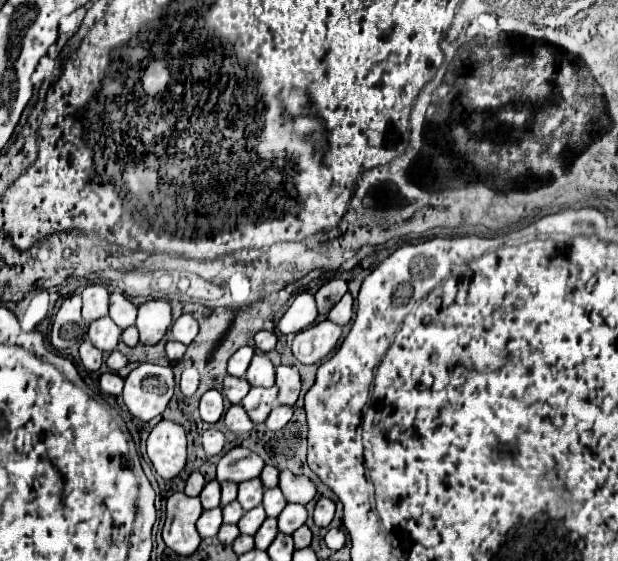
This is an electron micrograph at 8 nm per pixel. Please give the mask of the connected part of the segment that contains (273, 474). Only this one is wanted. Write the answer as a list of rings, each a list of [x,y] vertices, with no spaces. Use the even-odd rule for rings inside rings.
[[[264,466],[262,474],[260,474],[260,480],[262,480],[264,488],[274,488],[274,486],[278,486],[278,474],[280,474],[280,472],[278,472],[274,466]]]

